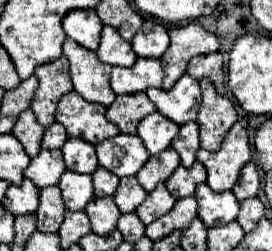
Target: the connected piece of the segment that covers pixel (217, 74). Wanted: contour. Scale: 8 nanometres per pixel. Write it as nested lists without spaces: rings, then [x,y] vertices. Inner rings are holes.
[[[221,53],[197,55],[189,61],[187,73],[195,79],[211,79],[215,89],[225,95],[225,79],[223,79],[223,57]]]

